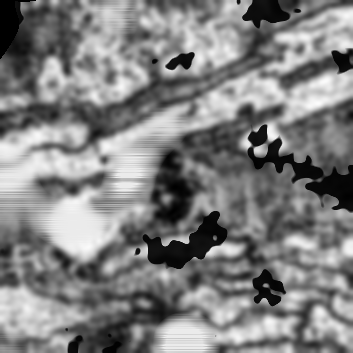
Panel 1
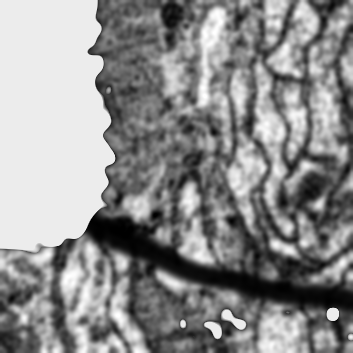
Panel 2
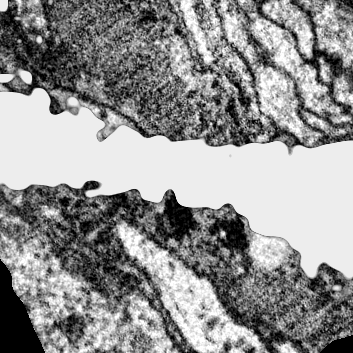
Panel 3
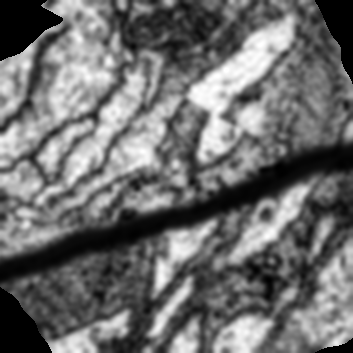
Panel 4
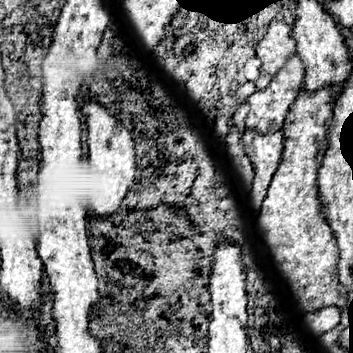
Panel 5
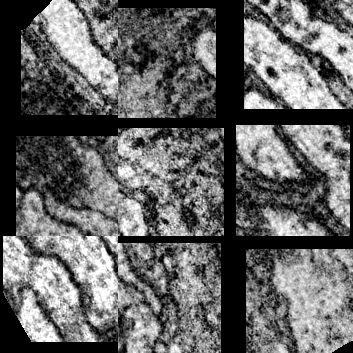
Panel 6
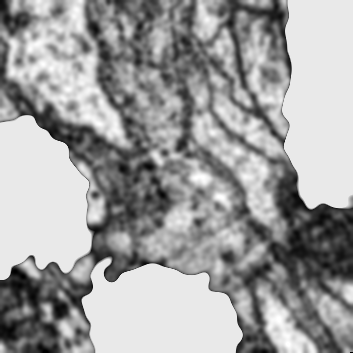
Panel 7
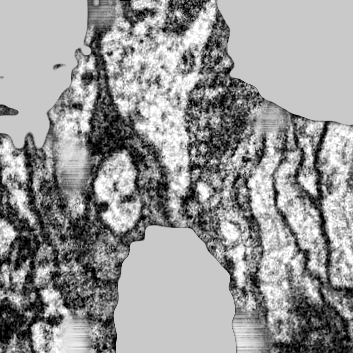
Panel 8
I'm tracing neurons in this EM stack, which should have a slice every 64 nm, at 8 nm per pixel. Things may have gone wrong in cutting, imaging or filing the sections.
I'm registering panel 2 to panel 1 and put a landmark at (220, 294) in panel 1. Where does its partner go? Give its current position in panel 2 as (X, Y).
(236, 158)

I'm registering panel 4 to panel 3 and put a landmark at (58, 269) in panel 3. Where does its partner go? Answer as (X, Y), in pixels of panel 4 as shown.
(320, 292)

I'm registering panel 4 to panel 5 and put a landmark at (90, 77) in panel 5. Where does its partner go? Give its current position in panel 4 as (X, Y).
(146, 293)

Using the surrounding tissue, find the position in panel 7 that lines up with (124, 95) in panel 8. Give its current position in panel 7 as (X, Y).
(42, 108)

